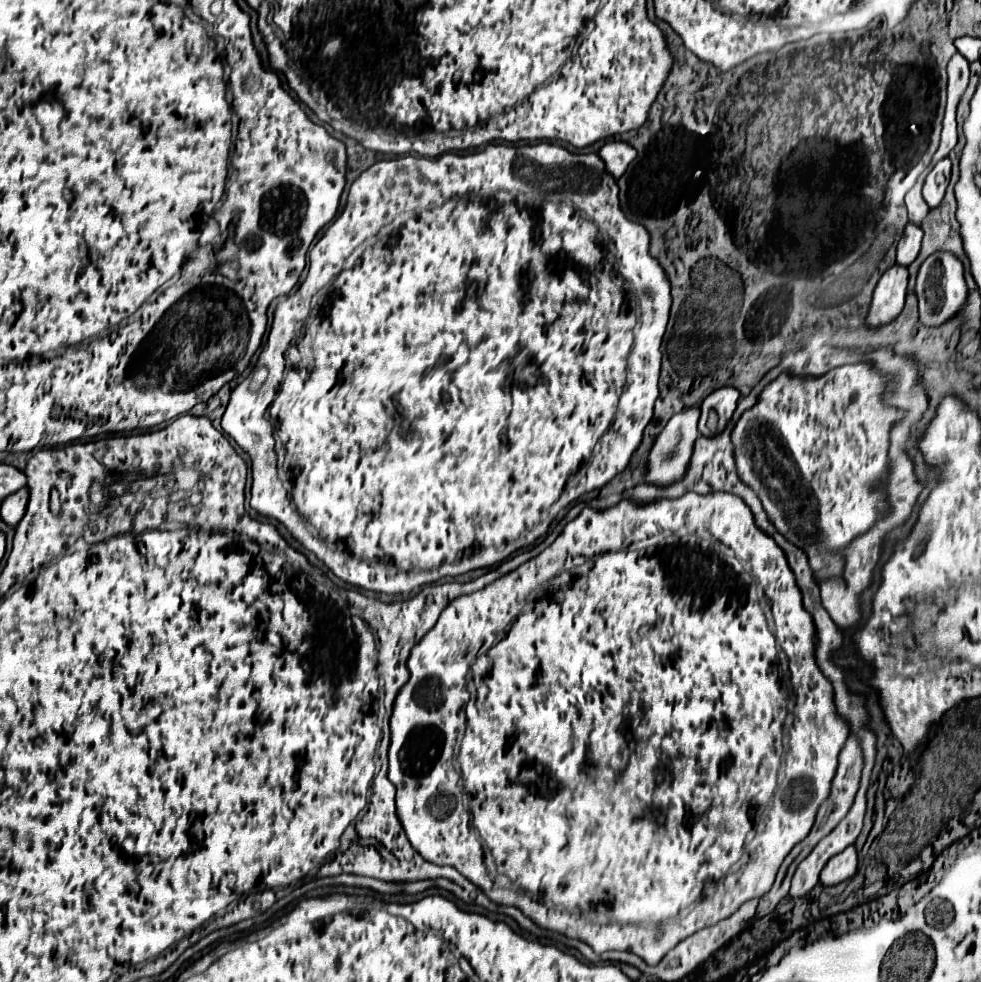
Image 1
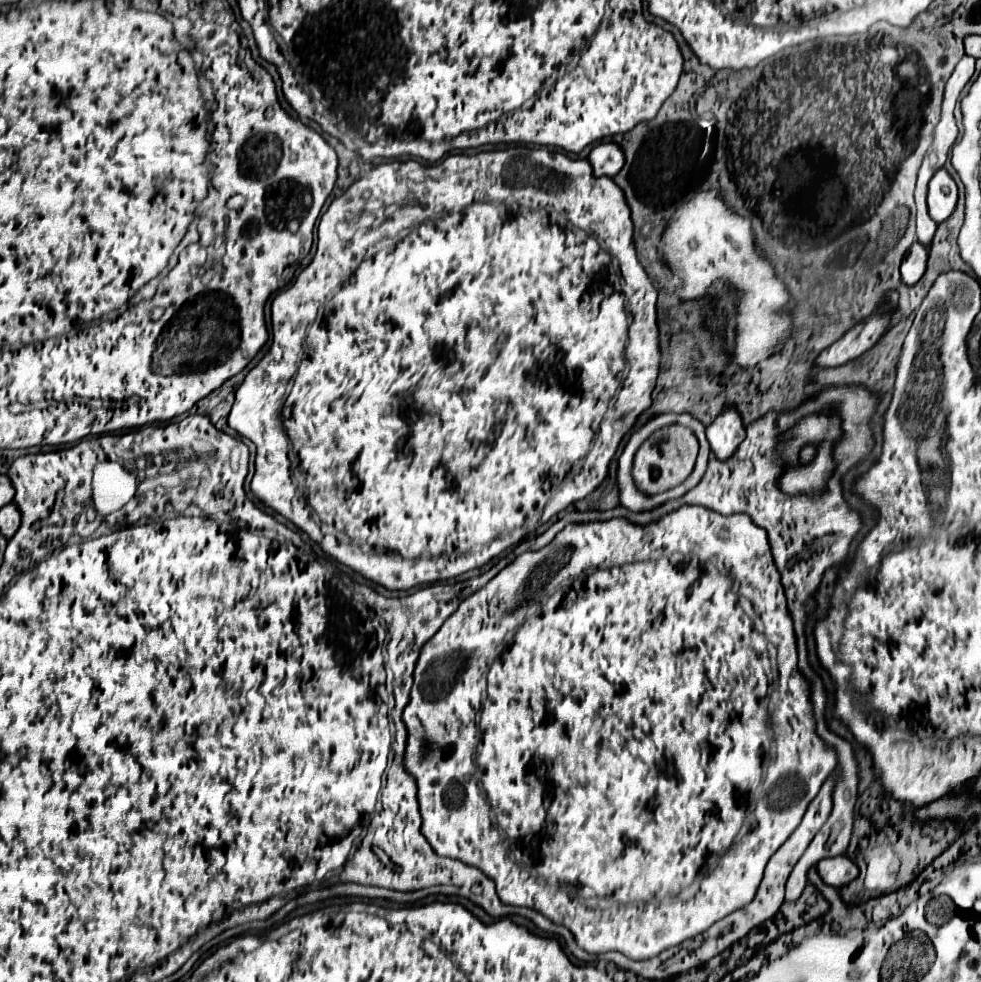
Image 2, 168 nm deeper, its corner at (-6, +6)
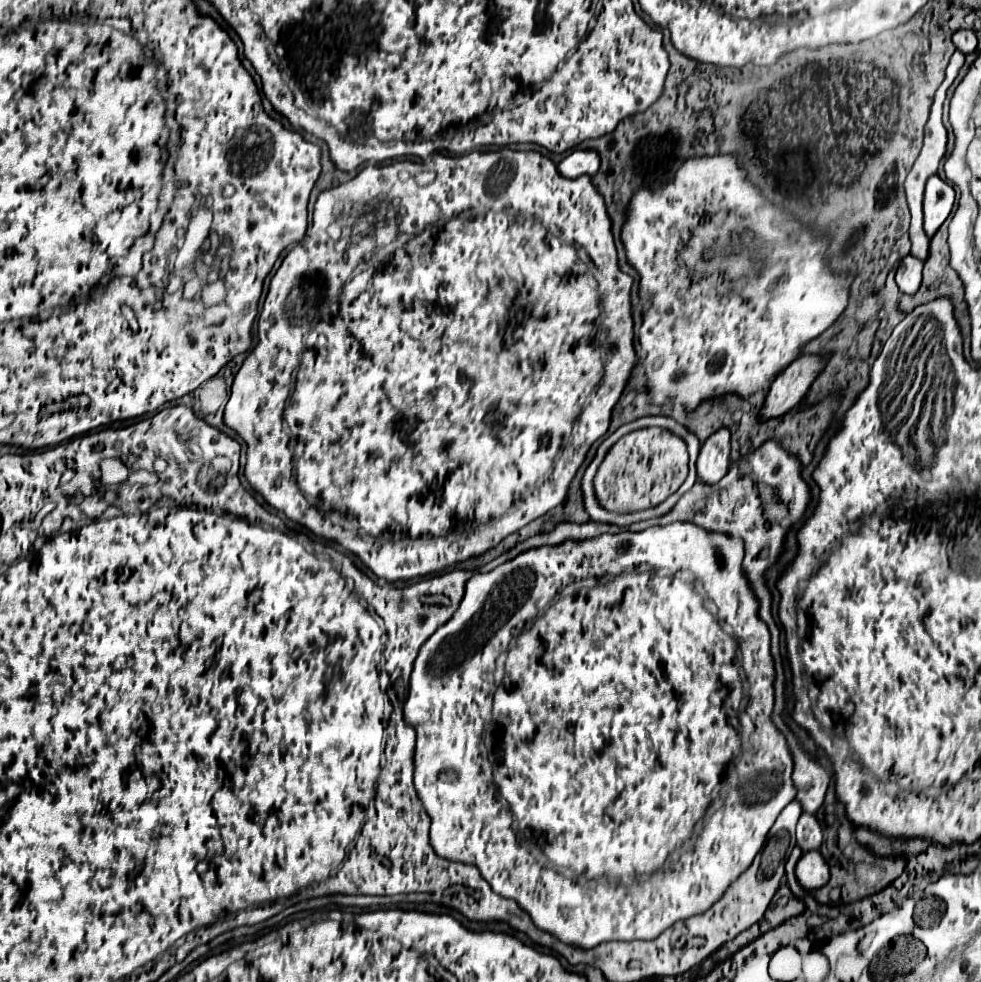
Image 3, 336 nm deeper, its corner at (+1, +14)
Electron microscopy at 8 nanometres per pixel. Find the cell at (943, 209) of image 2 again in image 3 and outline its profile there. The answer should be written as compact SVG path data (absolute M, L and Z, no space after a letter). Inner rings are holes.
M932 176L924 194L924 232L928 238L936 234L942 222L950 216L954 206L954 190L948 182Z

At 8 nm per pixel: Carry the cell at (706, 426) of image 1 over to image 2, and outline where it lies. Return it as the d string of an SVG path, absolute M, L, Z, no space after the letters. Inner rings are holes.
M725 406L721 414L707 426L705 432L711 444L711 452L719 460L727 460L745 438L743 420L737 414L737 408L733 406Z

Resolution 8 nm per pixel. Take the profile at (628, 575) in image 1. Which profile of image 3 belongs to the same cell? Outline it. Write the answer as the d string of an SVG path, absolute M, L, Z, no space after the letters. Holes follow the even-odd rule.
M672 522L672 524L668 524L668 526L656 526L656 528L648 528L648 530L644 530L644 532L622 532L622 534L616 534L616 536L600 536L600 538L594 538L594 540L586 540L586 542L582 542L582 544L564 542L562 546L542 546L542 548L534 548L534 550L528 550L528 552L516 556L514 560L510 560L510 562L498 566L496 570L492 570L492 572L488 572L488 574L476 574L476 576L472 576L472 578L468 580L468 584L466 584L466 594L464 594L464 600L462 600L460 608L456 610L456 614L454 614L444 626L440 626L440 630L434 632L434 634L422 644L422 648L420 648L420 652L418 652L418 658L416 658L416 662L414 662L414 670L412 670L412 676L410 676L408 700L406 700L406 704L404 704L404 718L406 718L406 722L416 730L416 736L418 736L418 742L416 742L416 756L414 756L414 764L416 764L416 770L414 770L414 784L416 784L416 790L418 790L420 800L424 802L424 808L426 808L428 816L432 818L432 828L430 828L430 844L432 844L432 848L434 848L440 856L444 856L444 858L448 858L448 860L456 860L456 862L464 862L464 864L476 866L476 868L480 870L482 878L490 884L490 888L492 888L498 896L510 898L510 900L518 902L518 906L522 906L522 910L526 910L526 914L530 914L532 922L534 922L540 930L550 932L552 936L556 936L558 940L562 940L562 942L566 942L566 944L576 944L576 946L580 946L580 948L594 948L594 946L598 946L598 944L602 944L602 942L614 942L614 940L618 940L618 942L654 940L662 930L666 930L666 928L672 926L674 922L684 920L684 918L690 918L690 916L696 916L696 914L702 914L702 912L708 910L708 908L724 894L724 890L752 864L754 856L762 850L762 846L764 846L764 842L766 842L766 834L768 834L768 830L772 828L772 824L776 822L778 814L780 814L780 812L794 800L794 796L796 796L796 788L792 786L792 780L790 780L790 774L792 774L792 760L790 760L790 756L788 756L786 740L784 740L784 736L770 724L770 714L772 714L772 704L774 704L774 696L772 696L774 662L772 662L772 656L770 656L770 632L768 632L766 624L758 618L758 600L756 600L754 592L750 590L748 580L744 578L744 572L742 572L742 556L744 556L744 542L742 542L740 538L732 538L732 536L724 536L724 534L716 534L716 532L706 532L706 530L702 530L702 528L698 528L696 524L690 524L690 522ZM638 566L650 566L650 570L642 574L642 572L636 572ZM622 570L630 570L630 572L622 572ZM682 570L688 570L688 572L694 574L694 582L698 582L698 588L702 590L702 594L706 594L706 602L716 608L716 616L718 616L718 618L708 612L708 608L706 608L706 604L704 604L704 596L694 588L692 582L684 582L684 580L680 580L680 578L676 578L676 576L658 576L658 574L676 574L676 572L682 572ZM656 572L658 572L658 574L656 574ZM606 574L618 574L618 576L612 578L612 580L608 580L608 582L602 582L602 584L598 582L598 584L592 584L592 586L584 586L584 588L576 590L572 596L566 596L566 598L558 600L554 606L550 606L550 602L554 600L554 596L556 596L560 590L564 590L568 584L580 584L580 586L582 586L584 580L606 578ZM546 606L550 606L550 608L546 610ZM542 610L546 610L546 612L542 614ZM534 614L542 614L542 616L536 618L536 622L534 622L528 630L522 630L522 626L526 626L526 622L530 622L530 618L534 618ZM718 620L722 622L724 630L726 630L730 636L722 630L722 626L720 626ZM514 630L522 630L520 636L518 636L518 646L510 650L510 664L506 664L506 678L504 678L504 684L494 690L496 660L498 660L498 656L506 650L506 646L510 646L510 638L514 636ZM734 638L736 638L736 644L738 644L740 662L742 662L742 670L744 670L746 692L748 692L748 698L744 698L744 702L746 702L746 714L754 720L754 732L752 732L752 736L750 736L750 744L752 744L750 750L746 750L746 748L742 750L742 732L740 732L738 728L730 726L730 722L728 722L728 718L732 716L734 708L740 706L742 696L744 696L744 694L742 694L742 680L740 680L740 662L736 660L736 644L734 644ZM490 698L492 698L492 712L490 712ZM486 722L490 722L490 724L486 724ZM482 740L484 740L484 742L482 742ZM740 752L742 752L742 754L740 754ZM738 754L740 754L740 756L738 756ZM736 756L738 756L738 762L734 762ZM730 764L734 764L736 776L738 776L738 786L732 788L730 792L726 792L726 798L724 798L724 802L722 802L722 808L720 808L718 812L714 812L708 820L702 822L702 818L706 816L708 804L718 798L720 782L722 782L722 778L724 778L724 774L726 774L726 770L728 770ZM496 794L502 796L502 800L498 800ZM512 814L514 814L516 820L512 820ZM494 822L496 822L496 826L494 826ZM514 822L518 822L518 830L512 828ZM698 822L702 822L702 828L694 834L694 840L692 840L692 842L694 842L694 848L693 844L689 844L688 850L676 850L676 848L682 846L682 842L686 842L686 840L692 838L692 828L694 828L694 824L698 824ZM526 846L532 850L532 852L528 850L528 858L526 858L526 850L524 850ZM538 852L542 852L542 856L544 856L544 860L546 860L544 868L540 868ZM664 862L666 862L666 866L664 866ZM692 862L694 862L694 864L692 864ZM668 874L676 874L676 878L672 880L672 876L670 876L670 880L666 880ZM678 876L680 876L680 878L678 878ZM612 880L617 881L614 882ZM542 884L544 884L544 886L542 886ZM626 884L628 884L628 886L626 886Z

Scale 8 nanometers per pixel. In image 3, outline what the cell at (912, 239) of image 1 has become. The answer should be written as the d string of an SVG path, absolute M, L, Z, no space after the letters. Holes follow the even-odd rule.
M906 256L896 272L896 284L900 288L900 292L904 294L916 294L922 282L922 260L914 258L914 256Z

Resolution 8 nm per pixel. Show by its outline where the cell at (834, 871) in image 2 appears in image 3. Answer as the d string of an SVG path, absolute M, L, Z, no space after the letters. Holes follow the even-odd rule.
M818 850L812 852L804 852L802 858L796 864L796 880L800 882L800 886L806 892L814 892L818 888L822 888L824 884L828 884L830 880L830 870L826 860L820 856Z

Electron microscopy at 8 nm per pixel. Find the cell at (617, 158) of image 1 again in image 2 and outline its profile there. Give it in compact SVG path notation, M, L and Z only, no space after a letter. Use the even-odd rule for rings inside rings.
M601 142L597 144L591 154L589 162L593 166L595 176L617 176L621 166L625 164L625 154L621 154L621 148L615 146L615 142Z

